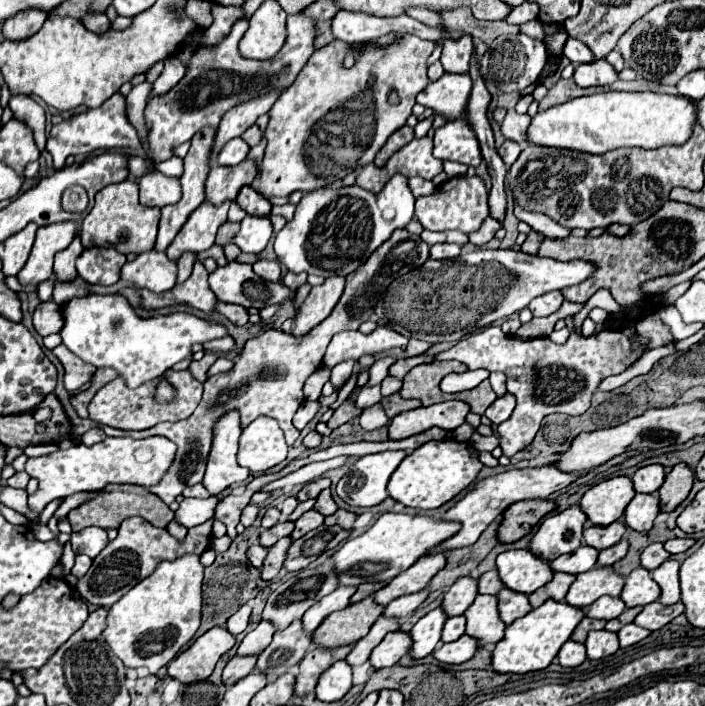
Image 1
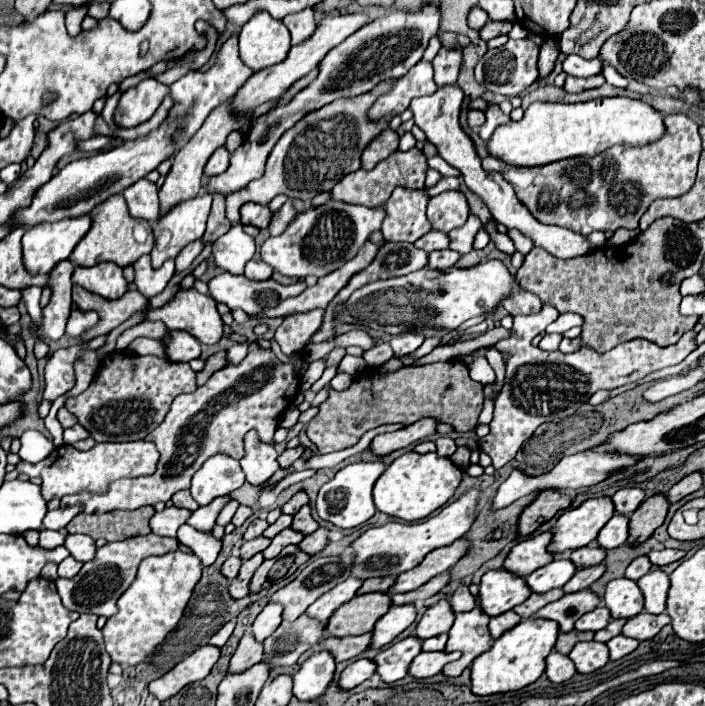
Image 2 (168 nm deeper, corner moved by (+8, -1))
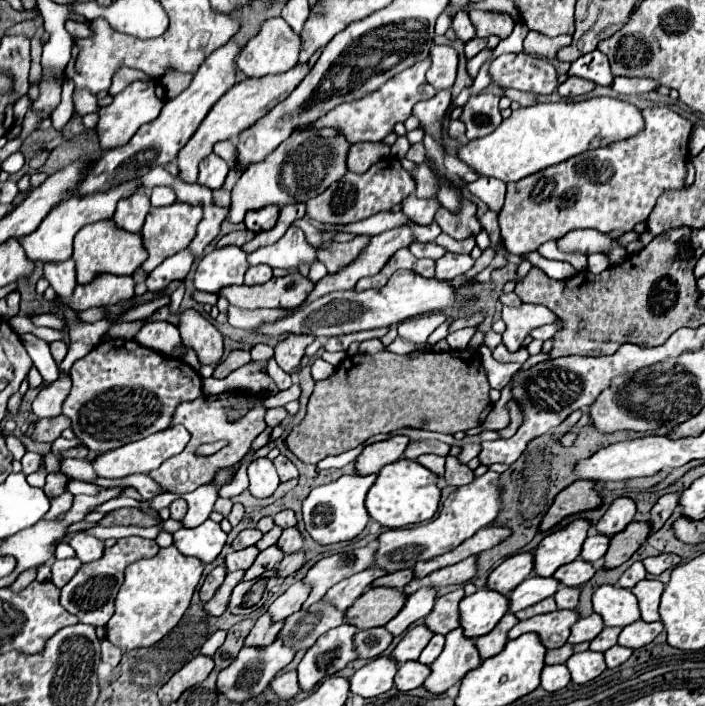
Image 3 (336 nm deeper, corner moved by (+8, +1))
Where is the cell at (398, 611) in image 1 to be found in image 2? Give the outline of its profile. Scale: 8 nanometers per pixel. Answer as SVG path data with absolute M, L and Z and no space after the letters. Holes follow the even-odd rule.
M450 571L436 575L432 581L424 583L424 587L416 589L416 591L408 591L408 593L396 593L396 595L392 595L392 603L394 603L394 605L404 605L404 603L424 601L424 599L428 599L428 597L440 593L448 583L450 583Z

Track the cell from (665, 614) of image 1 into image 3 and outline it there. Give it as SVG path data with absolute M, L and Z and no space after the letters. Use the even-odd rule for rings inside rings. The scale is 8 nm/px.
M634 621L634 625L628 625L622 629L618 643L630 649L638 649L648 645L650 641L654 641L656 635L660 635L664 629L664 625L660 621L654 623L646 623L646 621Z

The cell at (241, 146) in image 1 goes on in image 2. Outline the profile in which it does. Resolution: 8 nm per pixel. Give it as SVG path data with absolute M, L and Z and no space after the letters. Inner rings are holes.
M220 147L214 151L214 155L208 159L206 163L206 169L204 169L204 175L210 179L210 177L216 177L220 173L224 173L228 169L228 159L230 159L230 153L226 151L226 147Z

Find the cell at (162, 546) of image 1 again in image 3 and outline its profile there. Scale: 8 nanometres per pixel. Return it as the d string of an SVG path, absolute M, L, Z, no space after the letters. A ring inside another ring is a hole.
M126 537L126 539L118 539L114 547L108 547L104 551L104 555L98 561L86 563L78 569L78 573L74 575L74 579L70 579L64 587L62 587L62 595L60 601L64 605L64 609L68 609L72 615L76 615L82 623L90 623L94 627L98 625L106 625L106 621L112 617L114 613L114 597L124 581L124 569L144 557L154 557L160 551L158 543L152 539L142 539L142 537Z

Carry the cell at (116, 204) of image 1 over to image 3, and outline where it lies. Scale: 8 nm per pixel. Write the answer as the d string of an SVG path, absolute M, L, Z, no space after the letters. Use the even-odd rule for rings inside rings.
M104 219L78 231L74 239L72 259L76 261L78 283L90 283L92 275L96 273L132 275L148 259L148 251L144 251L144 241L140 241L140 233L124 233L112 219Z

